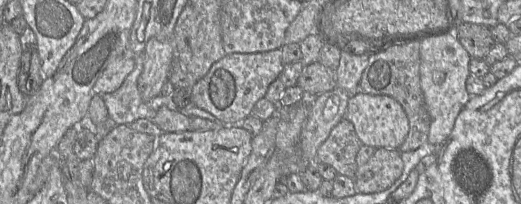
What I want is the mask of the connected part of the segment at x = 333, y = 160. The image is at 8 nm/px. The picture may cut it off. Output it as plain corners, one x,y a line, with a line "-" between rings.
343,118
318,148
316,161
329,165
339,175
353,179
357,169
355,158
361,145
353,125

